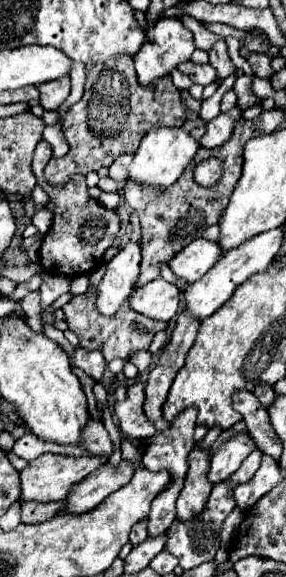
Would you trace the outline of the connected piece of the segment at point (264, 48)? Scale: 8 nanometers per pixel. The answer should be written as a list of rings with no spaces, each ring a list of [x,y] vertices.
[[[250,29],[250,31],[246,31],[248,35],[246,35],[246,39],[242,41],[242,45],[240,45],[240,55],[246,59],[250,53],[264,53],[264,55],[268,55],[268,51],[270,51],[270,41],[268,41],[268,37],[266,37],[266,33],[262,33],[260,29]]]

